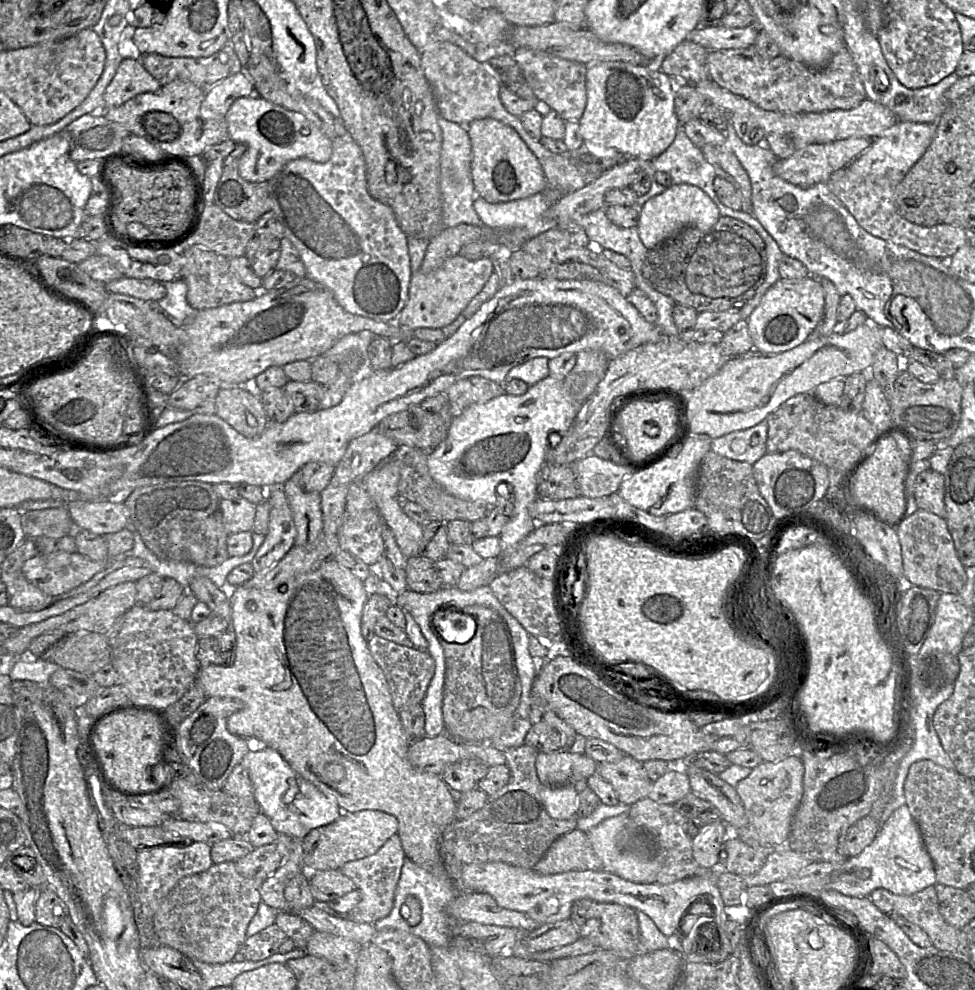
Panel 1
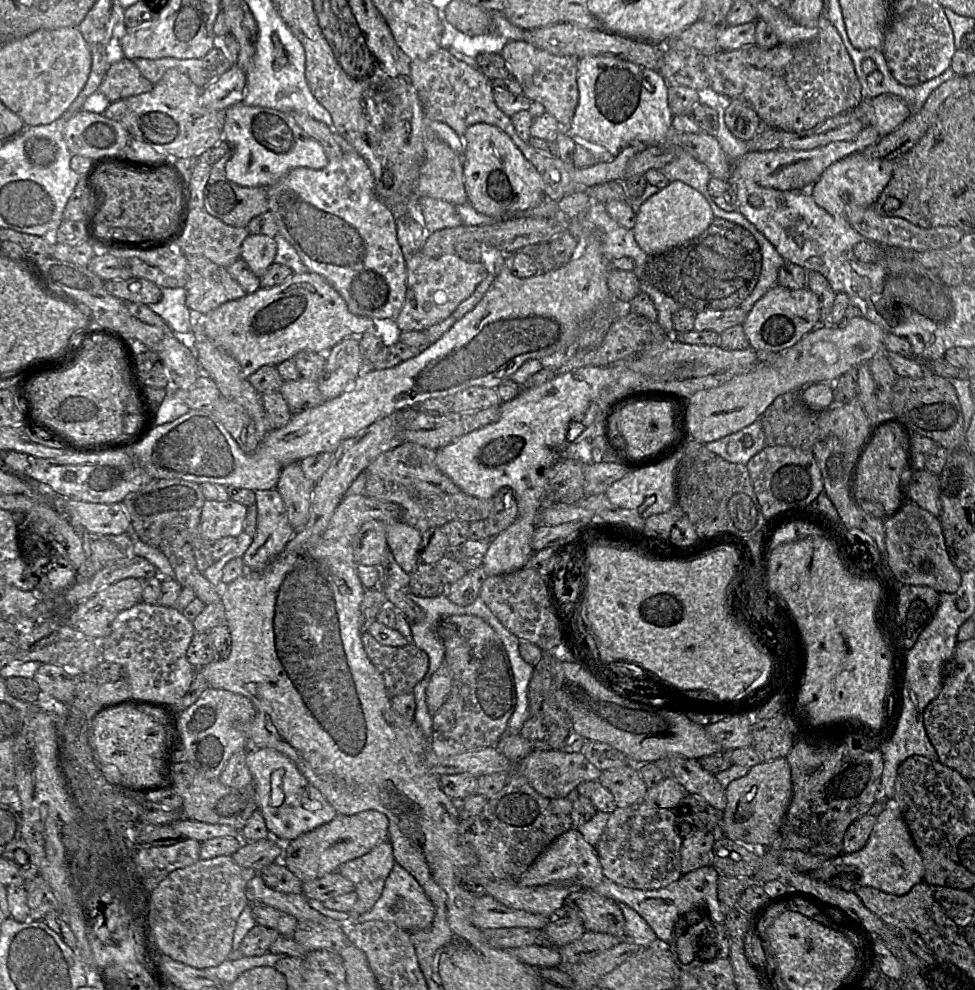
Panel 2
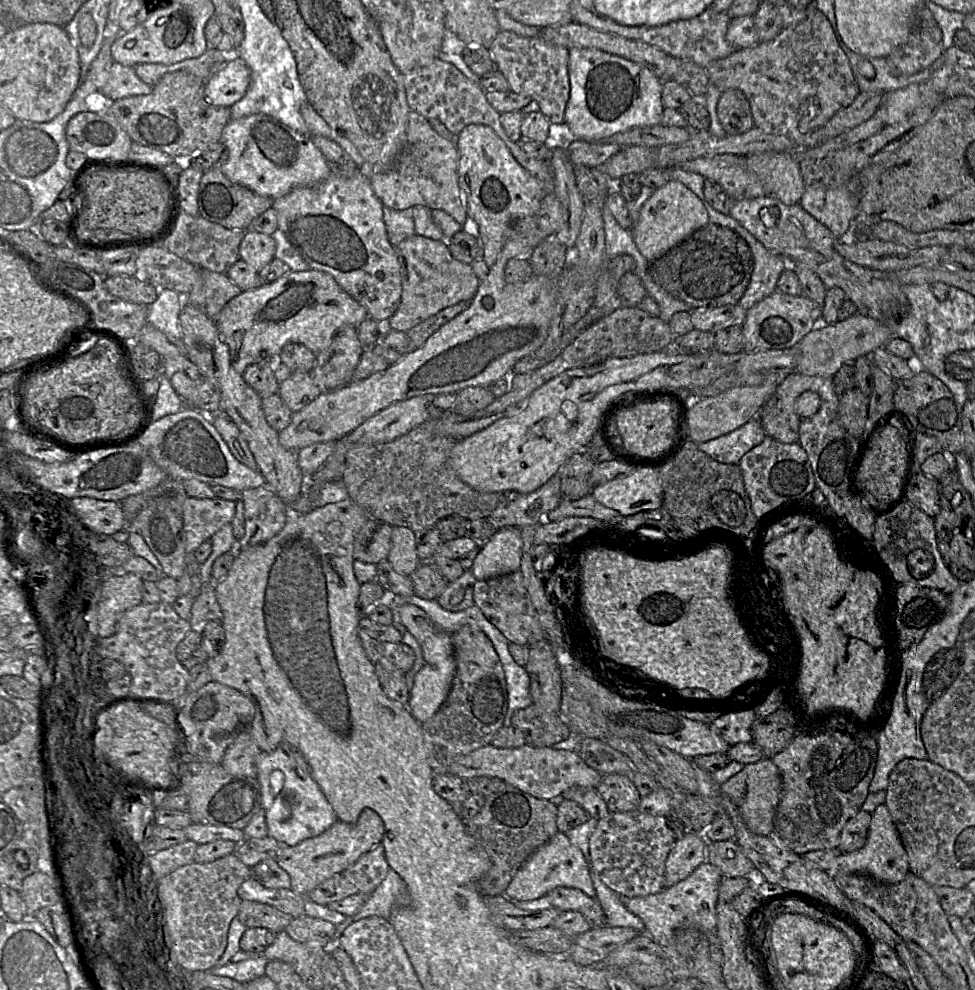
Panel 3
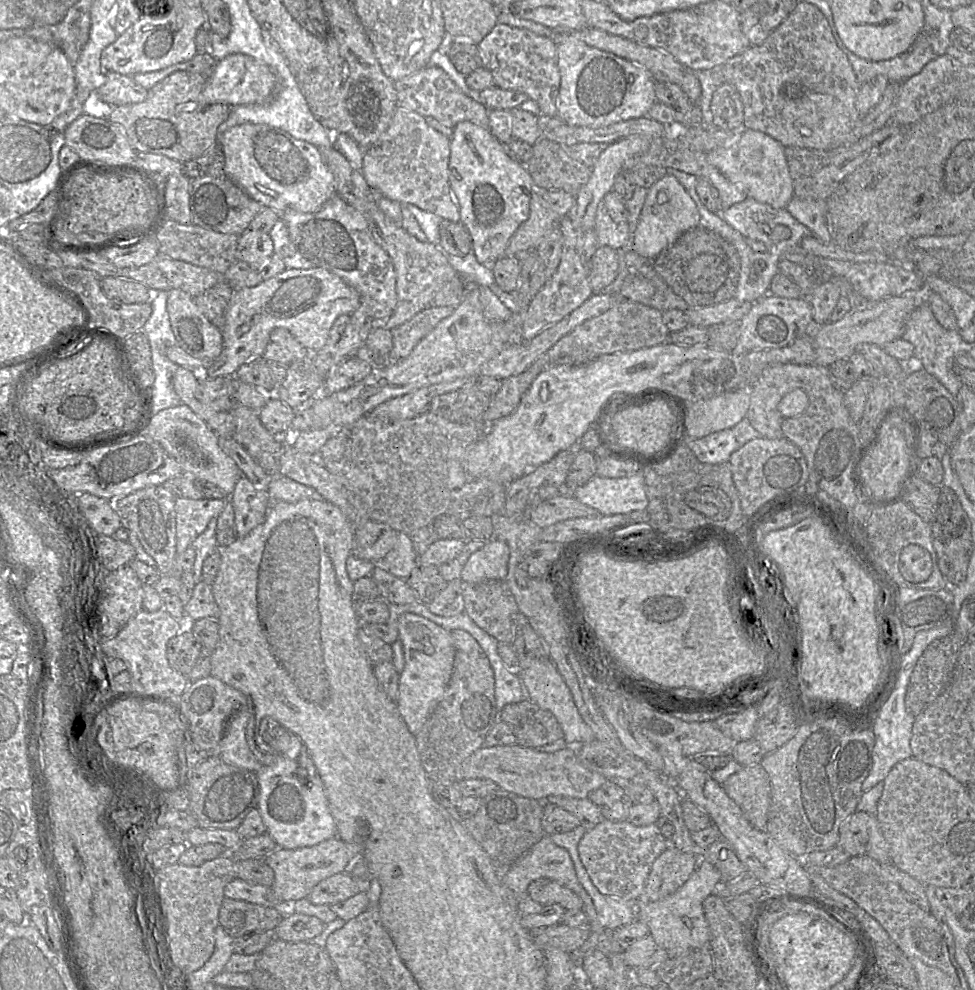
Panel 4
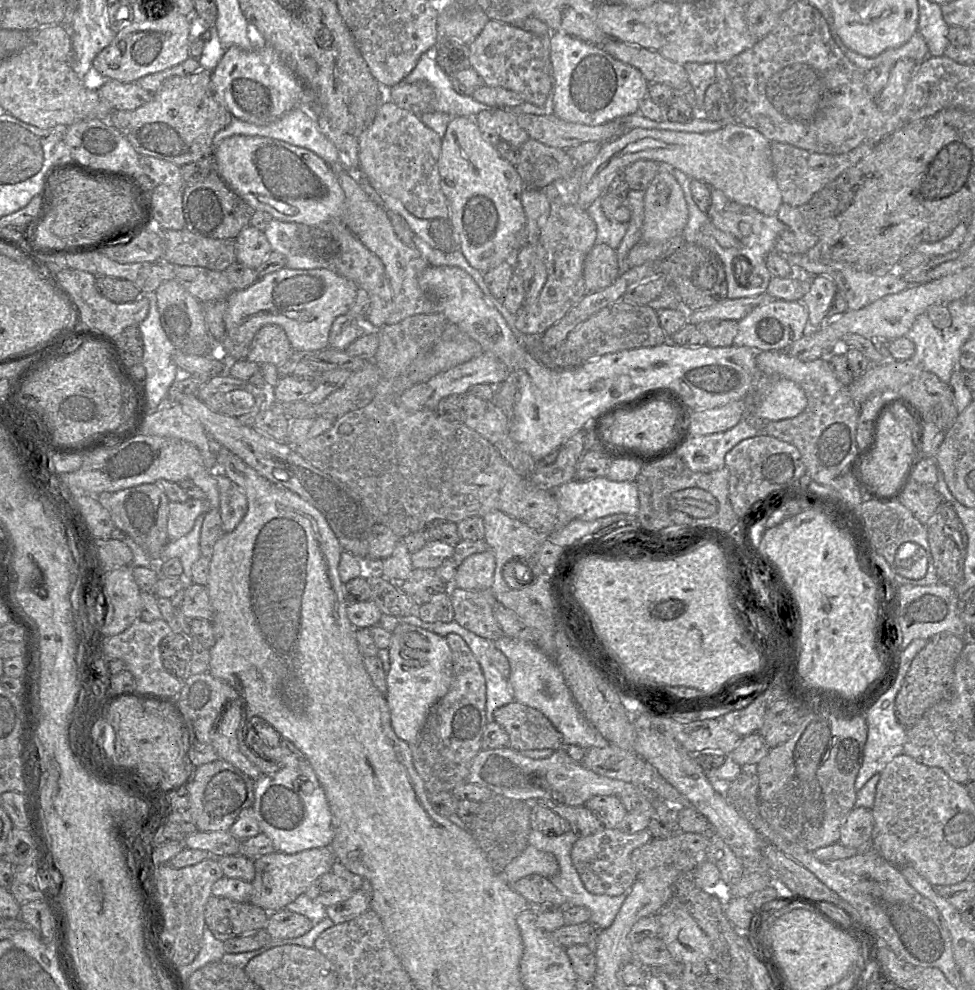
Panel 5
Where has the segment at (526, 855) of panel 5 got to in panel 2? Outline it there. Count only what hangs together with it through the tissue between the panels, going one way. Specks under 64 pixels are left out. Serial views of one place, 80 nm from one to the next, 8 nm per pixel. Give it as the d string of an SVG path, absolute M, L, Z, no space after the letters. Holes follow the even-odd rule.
M573 828L556 838L524 872L517 883L524 887L542 886L557 883L573 883L593 890L604 878L597 851L582 834Z

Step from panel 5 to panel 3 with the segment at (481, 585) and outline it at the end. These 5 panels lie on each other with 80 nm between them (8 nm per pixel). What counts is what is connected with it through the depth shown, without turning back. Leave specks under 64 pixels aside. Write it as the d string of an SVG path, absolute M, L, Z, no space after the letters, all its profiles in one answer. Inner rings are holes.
M505 527L497 530L490 539L481 544L470 571L477 581L518 571L522 547L520 528Z

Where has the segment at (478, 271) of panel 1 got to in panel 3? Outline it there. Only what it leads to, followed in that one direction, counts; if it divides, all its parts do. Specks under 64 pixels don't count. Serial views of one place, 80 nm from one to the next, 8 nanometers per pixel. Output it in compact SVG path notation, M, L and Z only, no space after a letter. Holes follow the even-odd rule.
M415 234L395 249L401 270L402 294L398 309L388 319L392 330L407 332L447 307L470 301L481 283L471 264L454 258L443 240Z

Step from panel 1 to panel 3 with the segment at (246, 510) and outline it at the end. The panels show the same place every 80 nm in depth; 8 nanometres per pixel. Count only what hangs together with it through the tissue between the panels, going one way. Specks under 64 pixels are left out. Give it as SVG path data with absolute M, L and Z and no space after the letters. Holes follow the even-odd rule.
M187 497L183 503L182 522L186 553L195 553L197 548L209 540L224 525L230 524L235 516L236 502L219 498L198 499Z

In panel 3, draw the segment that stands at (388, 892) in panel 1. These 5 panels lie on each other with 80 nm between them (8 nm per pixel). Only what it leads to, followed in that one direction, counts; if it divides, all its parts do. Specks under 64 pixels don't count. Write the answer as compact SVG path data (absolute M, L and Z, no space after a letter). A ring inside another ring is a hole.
M380 842L341 874L355 885L358 893L368 897L380 885L389 869L384 847Z

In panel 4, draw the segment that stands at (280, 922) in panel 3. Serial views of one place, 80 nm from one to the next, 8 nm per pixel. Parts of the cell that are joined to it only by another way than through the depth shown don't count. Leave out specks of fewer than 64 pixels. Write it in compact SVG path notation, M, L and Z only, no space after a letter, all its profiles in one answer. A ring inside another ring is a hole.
M225 897L219 909L218 922L226 934L238 938L245 934L273 933L284 916L284 912L275 907Z

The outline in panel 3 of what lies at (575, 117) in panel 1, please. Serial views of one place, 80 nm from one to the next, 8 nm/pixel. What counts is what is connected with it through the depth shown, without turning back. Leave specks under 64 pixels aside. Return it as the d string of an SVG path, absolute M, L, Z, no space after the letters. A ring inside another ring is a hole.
M500 30L488 50L497 71L507 79L511 91L530 96L552 124L565 122L565 108L570 95L569 49L539 37L523 37L511 31Z

